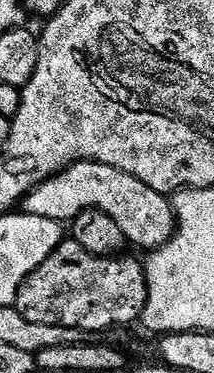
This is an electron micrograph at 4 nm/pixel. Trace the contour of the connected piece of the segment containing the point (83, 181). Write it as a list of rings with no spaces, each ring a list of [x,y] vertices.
[[[76,162],[74,166],[68,166],[66,170],[61,170],[55,176],[51,176],[25,197],[23,210],[26,214],[47,216],[47,220],[55,220],[62,224],[72,223],[73,219],[80,216],[84,210],[102,210],[107,212],[107,216],[111,216],[111,220],[115,220],[115,224],[119,224],[126,243],[130,247],[138,246],[139,249],[145,250],[144,252],[155,251],[163,244],[167,244],[173,238],[173,232],[177,228],[173,203],[166,195],[155,192],[155,188],[147,188],[143,180],[135,180],[135,176],[119,168],[111,168],[107,164],[98,162]]]

